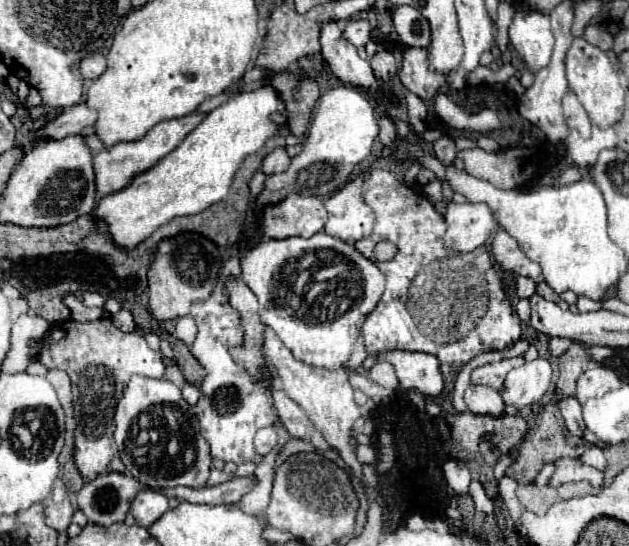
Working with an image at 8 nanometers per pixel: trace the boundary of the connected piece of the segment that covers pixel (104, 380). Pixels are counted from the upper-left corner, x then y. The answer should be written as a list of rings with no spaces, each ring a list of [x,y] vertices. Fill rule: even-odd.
[[[100,318],[88,324],[68,320],[68,322],[62,322],[60,328],[52,328],[52,336],[54,338],[50,348],[46,348],[46,352],[42,352],[38,360],[46,368],[64,370],[72,380],[74,418],[76,418],[76,432],[74,432],[76,456],[74,458],[84,480],[94,480],[94,476],[108,472],[108,464],[118,452],[112,438],[114,412],[130,376],[142,374],[148,378],[162,378],[166,366],[160,352],[150,350],[146,340],[140,334],[126,334],[118,330],[112,324],[112,320]]]

